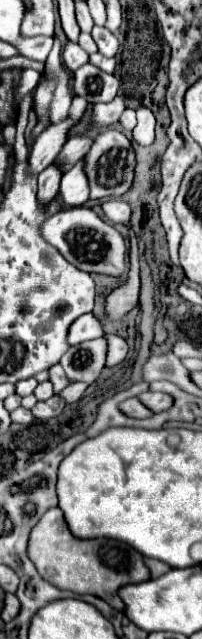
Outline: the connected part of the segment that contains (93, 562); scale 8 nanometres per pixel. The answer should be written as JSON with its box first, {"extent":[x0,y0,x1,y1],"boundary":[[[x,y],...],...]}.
{"extent":[28,508,150,612],"boundary":[[[50,508],[40,518],[28,542],[28,556],[36,564],[38,572],[58,588],[78,594],[94,594],[122,612],[124,602],[120,600],[118,590],[126,584],[140,584],[150,578],[150,570],[148,566],[144,566],[144,556],[138,550],[134,550],[126,542],[108,538],[76,538],[70,532],[60,508]]]}

